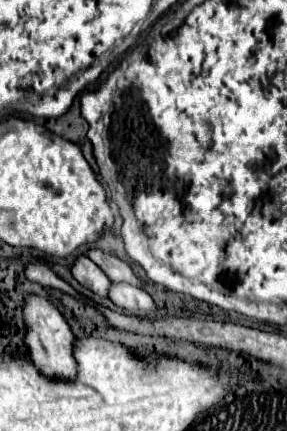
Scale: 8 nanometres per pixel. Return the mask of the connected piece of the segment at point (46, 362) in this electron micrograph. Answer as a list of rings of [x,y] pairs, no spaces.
[[[26,295],[24,297],[24,309],[22,309],[22,317],[26,323],[26,337],[24,343],[30,349],[32,361],[36,363],[36,367],[48,375],[48,377],[58,377],[58,379],[74,379],[76,377],[76,361],[72,357],[72,343],[74,343],[74,335],[66,323],[66,319],[62,317],[62,313],[56,309],[56,305],[52,305],[48,299],[38,297],[38,295]]]

